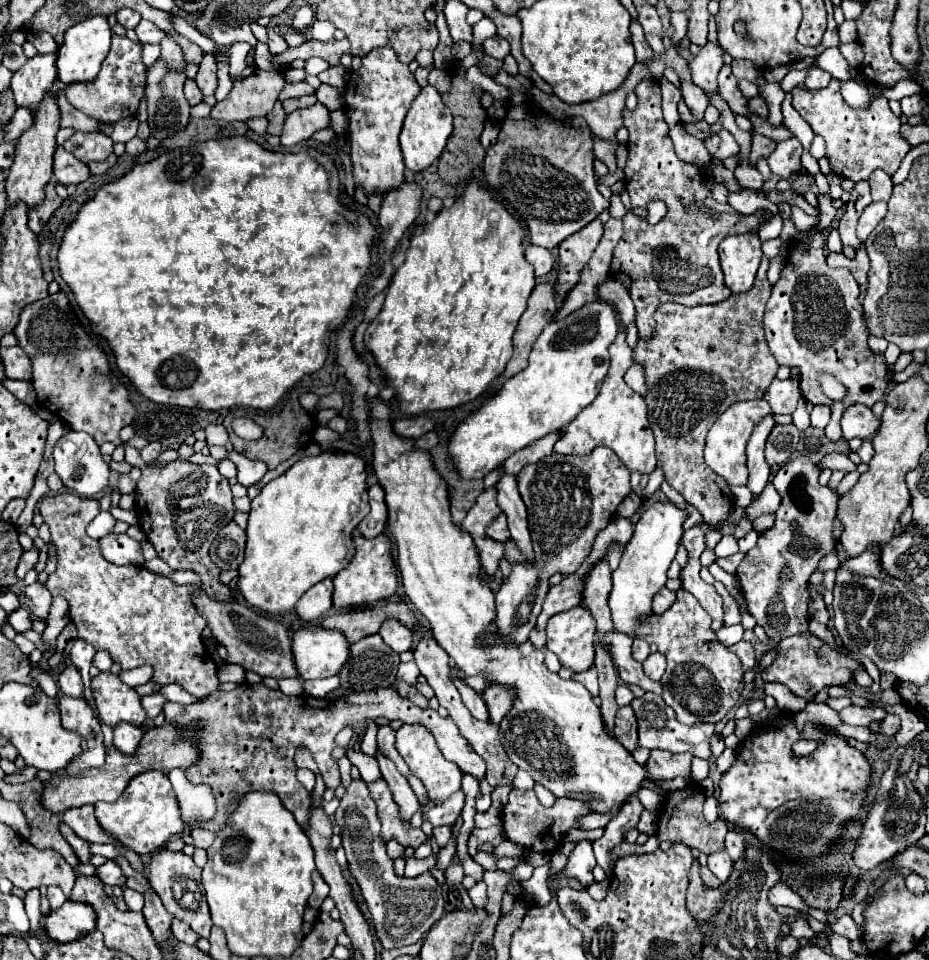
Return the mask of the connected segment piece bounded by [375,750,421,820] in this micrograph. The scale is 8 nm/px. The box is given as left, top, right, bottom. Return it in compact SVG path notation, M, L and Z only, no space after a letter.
M377 750L375 758L377 758L377 762L379 762L381 776L383 776L385 782L389 784L389 788L391 788L391 792L393 792L393 798L395 798L395 802L397 802L399 808L401 808L401 818L403 818L403 820L409 820L409 818L421 808L417 796L413 794L411 786L407 784L405 776L397 770L397 766L395 766L391 760L387 760L387 756L383 756L383 754Z

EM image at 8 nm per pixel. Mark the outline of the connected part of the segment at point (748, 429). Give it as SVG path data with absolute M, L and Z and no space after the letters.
M763 398L747 400L747 402L735 402L709 428L707 444L705 444L705 462L709 464L709 468L715 474L723 476L729 484L733 484L733 486L745 486L747 484L745 446L747 446L747 440L749 440L755 424L759 424L759 420L769 412L771 412L771 408Z

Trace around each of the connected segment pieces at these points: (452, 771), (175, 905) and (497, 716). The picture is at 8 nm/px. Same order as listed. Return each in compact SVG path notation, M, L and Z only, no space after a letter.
M403 724L397 730L397 752L401 754L401 758L407 762L409 770L423 782L423 786L427 788L427 794L431 800L437 800L439 804L445 802L453 792L457 792L461 788L461 778L463 774L459 772L459 768L455 768L455 764L451 764L449 760L443 758L443 754L437 748L435 738L431 736L431 732L427 732L425 726L421 724Z
M163 848L151 856L149 882L151 882L151 888L159 894L167 912L173 914L175 918L187 922L191 926L191 930L197 932L201 938L209 938L209 930L211 930L213 922L209 916L209 906L203 896L199 878L201 878L201 868L197 868L193 858L185 856L183 852L171 852L171 850Z
M489 686L485 692L483 692L483 702L487 704L487 710L489 710L489 720L491 724L499 724L501 718L507 714L507 710L511 708L511 702L513 702L513 692L511 688L503 688L503 686Z

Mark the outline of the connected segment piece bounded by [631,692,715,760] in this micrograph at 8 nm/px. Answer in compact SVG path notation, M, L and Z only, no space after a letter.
M643 694L641 698L635 698L631 702L631 708L637 716L637 724L639 724L639 746L645 746L649 750L653 748L661 748L661 750L669 750L669 752L689 752L697 758L709 760L711 758L711 750L709 750L709 736L715 732L713 724L691 724L685 726L681 722L675 720L675 712L671 706L665 704L665 700L657 694Z

